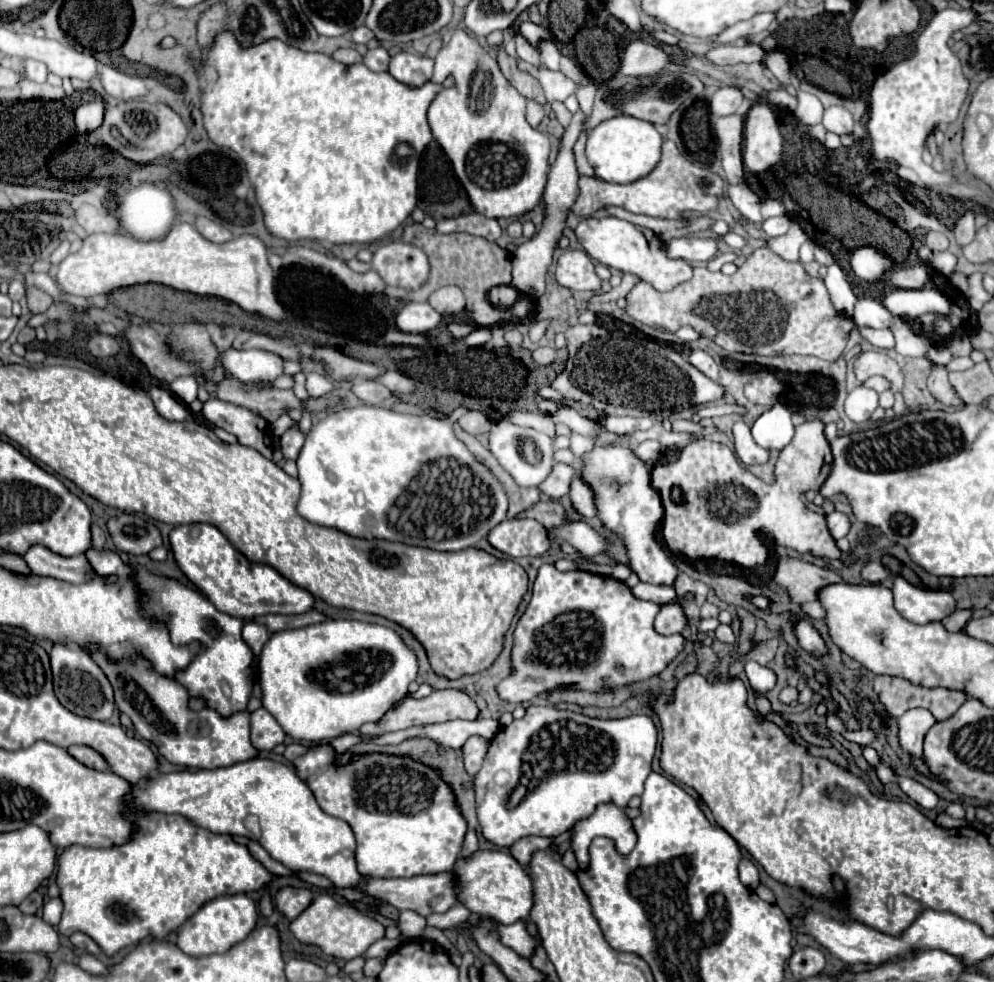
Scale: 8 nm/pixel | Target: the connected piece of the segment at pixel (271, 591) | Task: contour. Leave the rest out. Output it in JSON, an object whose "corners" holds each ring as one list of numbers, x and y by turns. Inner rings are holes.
{"corners":[[180,524,168,534,176,564,186,578,222,612,250,620,264,614,302,614,312,610,314,598,280,576,274,568,250,562,212,524]]}

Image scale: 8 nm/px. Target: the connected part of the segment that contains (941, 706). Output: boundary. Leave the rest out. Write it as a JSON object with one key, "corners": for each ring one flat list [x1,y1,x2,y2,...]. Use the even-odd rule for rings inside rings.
{"corners":[[876,676,874,692,892,718,900,718,912,708,926,708,932,712,936,722,950,718,968,700,962,690,942,686,926,688,898,676]]}

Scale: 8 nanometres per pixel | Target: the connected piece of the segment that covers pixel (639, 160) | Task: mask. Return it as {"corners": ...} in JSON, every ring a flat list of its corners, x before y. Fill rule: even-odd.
{"corners":[[618,116,590,130,586,142,586,158,596,172,596,178,616,184,630,184,648,176,656,168,656,164,660,162,662,142,662,136,650,122,630,116]]}

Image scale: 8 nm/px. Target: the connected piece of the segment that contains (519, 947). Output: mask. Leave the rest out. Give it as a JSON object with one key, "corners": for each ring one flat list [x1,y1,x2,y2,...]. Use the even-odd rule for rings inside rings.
{"corners":[[518,920,514,924,494,924,496,932,498,932,498,938,504,946,512,948,518,956,522,958,532,958,534,952,536,952,536,946,538,946,538,936,532,936,528,930,526,930,526,922,524,920]]}

